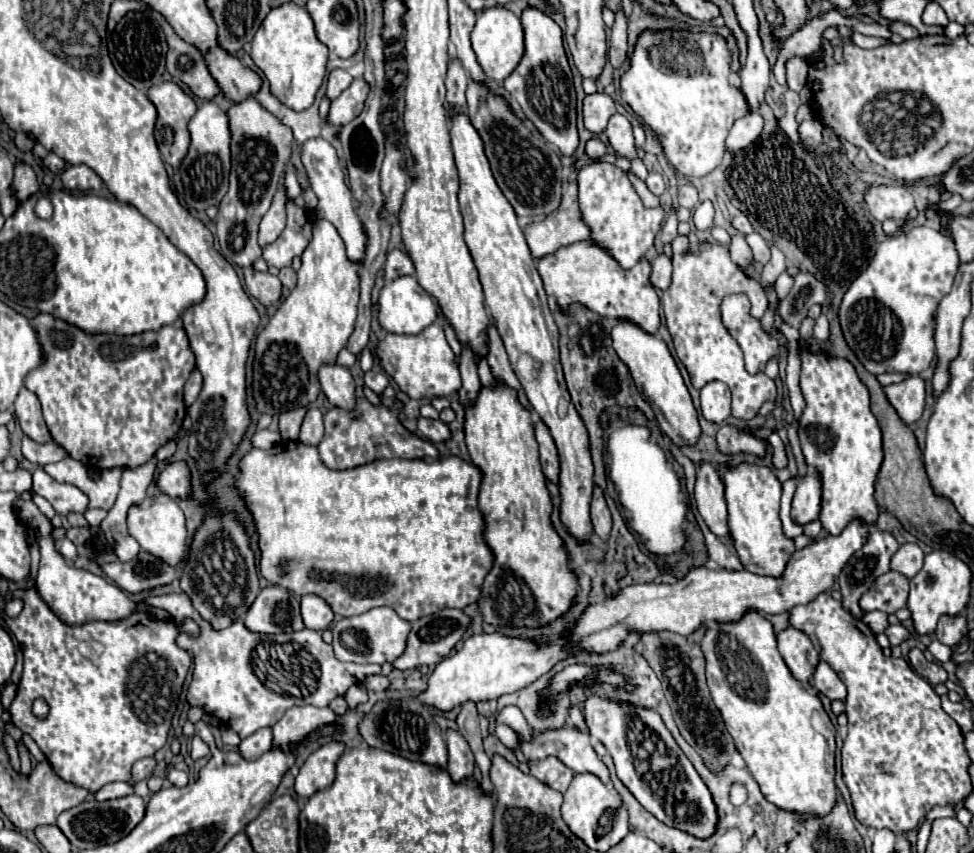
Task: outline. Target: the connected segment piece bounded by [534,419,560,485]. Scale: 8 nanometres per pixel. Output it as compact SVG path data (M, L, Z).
M534 419L534 429L536 429L536 441L540 445L540 463L542 463L542 471L546 475L548 481L558 485L558 471L560 471L560 461L558 461L558 451L554 445L554 439L548 431L548 427L540 421Z

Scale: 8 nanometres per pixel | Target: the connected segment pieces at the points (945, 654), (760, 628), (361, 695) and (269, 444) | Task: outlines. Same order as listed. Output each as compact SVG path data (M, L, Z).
M934 639L932 643L930 643L930 653L934 655L934 659L936 661L940 661L940 663L946 663L946 661L950 661L952 659L952 647L948 647L948 645L942 645L938 639Z
M746 615L742 623L714 625L702 639L702 651L706 657L706 677L714 705L722 713L728 733L732 735L736 749L746 761L748 771L760 785L766 801L788 813L798 813L804 817L826 817L838 801L834 783L836 729L824 711L820 697L812 695L798 679L792 677L776 649L776 633L772 623L762 615Z
M356 683L354 687L350 687L350 691L346 691L344 699L348 701L348 707L350 707L350 709L356 709L358 705L362 705L362 703L366 703L366 701L368 701L368 693L366 693L364 685Z
M262 429L252 437L252 443L258 449L272 449L276 443L280 443L280 433L274 433L270 429Z

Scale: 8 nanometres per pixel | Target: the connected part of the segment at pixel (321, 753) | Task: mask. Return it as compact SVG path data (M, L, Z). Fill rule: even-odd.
M330 741L314 751L296 777L296 793L300 797L310 797L320 789L330 787L336 777L336 761L344 749L346 745L342 741Z

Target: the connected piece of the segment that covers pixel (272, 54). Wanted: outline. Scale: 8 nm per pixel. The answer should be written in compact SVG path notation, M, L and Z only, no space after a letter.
M284 3L272 9L252 39L250 57L270 81L270 91L282 99L282 103L294 107L294 111L302 111L314 103L314 95L326 75L328 47L316 37L314 21L304 7Z

